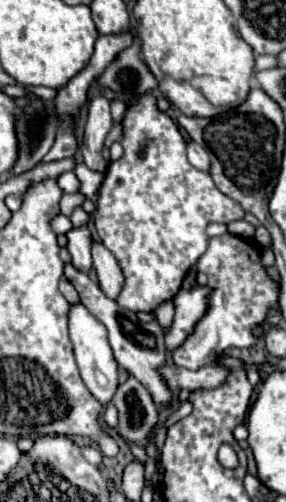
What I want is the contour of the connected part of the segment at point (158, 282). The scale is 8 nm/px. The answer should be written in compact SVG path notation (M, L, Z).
M145 95L131 107L127 107L127 113L123 117L123 157L113 161L107 167L105 179L99 189L97 199L97 213L95 213L95 229L101 239L101 243L115 255L115 259L121 263L121 271L125 277L123 289L119 297L115 299L121 307L141 313L141 311L153 311L161 303L175 297L175 293L181 289L181 281L185 273L197 263L197 259L205 253L209 245L209 237L205 233L205 227L209 223L231 223L235 219L243 219L245 211L243 207L223 195L211 175L207 171L197 171L189 161L185 153L185 139L179 133L179 127L171 121L171 117L155 107L155 97Z

